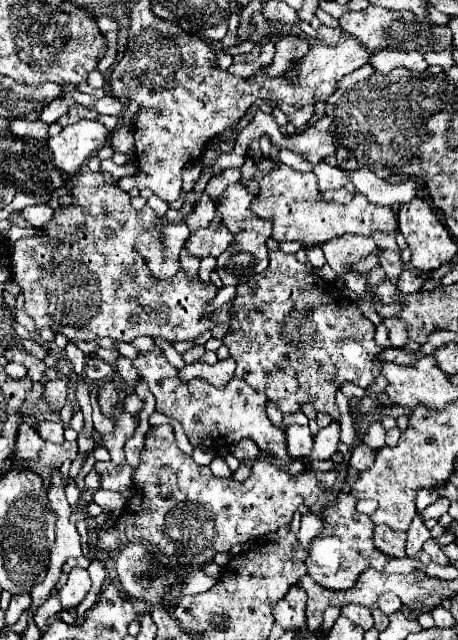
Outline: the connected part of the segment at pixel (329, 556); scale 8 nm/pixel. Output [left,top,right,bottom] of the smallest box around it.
[304,491,420,589]

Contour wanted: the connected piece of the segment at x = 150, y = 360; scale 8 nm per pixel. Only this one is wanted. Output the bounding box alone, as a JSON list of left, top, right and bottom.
[134,347,292,463]

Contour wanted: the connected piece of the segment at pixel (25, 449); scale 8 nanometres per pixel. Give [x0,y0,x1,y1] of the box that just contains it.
[16,423,44,459]

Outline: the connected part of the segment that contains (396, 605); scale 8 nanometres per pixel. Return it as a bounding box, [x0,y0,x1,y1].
[378,593,402,615]

